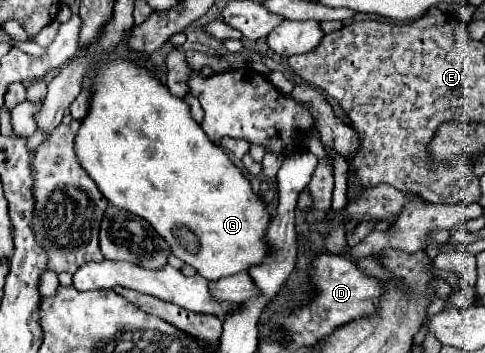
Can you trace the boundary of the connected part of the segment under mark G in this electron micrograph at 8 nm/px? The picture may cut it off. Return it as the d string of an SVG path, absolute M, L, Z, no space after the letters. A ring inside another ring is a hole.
M126 59L108 61L100 69L94 79L90 111L76 135L74 151L108 203L146 219L170 245L172 255L194 267L206 281L248 271L254 265L262 265L262 259L268 257L266 231L270 213L266 203L252 191L250 181L228 155L206 137L192 119L190 107L180 97L174 97L148 69Z

